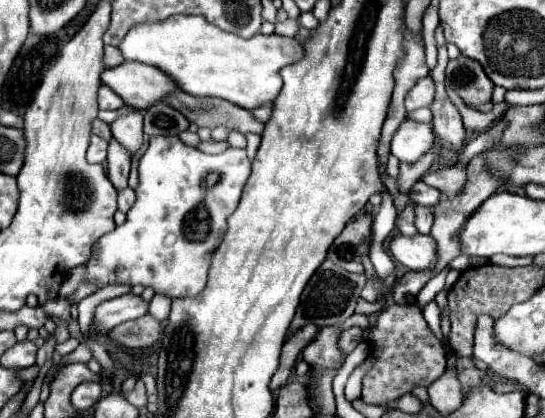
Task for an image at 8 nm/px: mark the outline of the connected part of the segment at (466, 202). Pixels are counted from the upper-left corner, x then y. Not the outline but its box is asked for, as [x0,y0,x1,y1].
[410,154,498,296]

